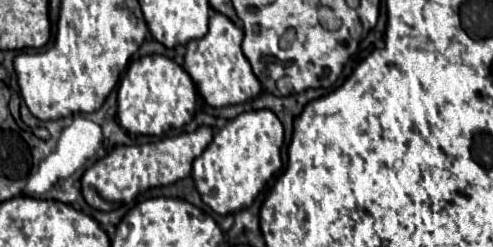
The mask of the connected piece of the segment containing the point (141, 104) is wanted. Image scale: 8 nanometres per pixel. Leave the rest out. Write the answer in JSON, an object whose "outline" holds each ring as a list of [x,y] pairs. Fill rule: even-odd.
{"outline":[[[147,55],[135,59],[119,85],[117,121],[135,135],[165,135],[171,129],[181,129],[196,112],[197,90],[191,77],[175,61],[163,55]]]}

